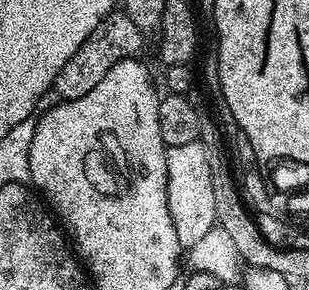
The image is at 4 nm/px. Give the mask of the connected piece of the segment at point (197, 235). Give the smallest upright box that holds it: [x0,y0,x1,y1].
[166,139,216,250]

